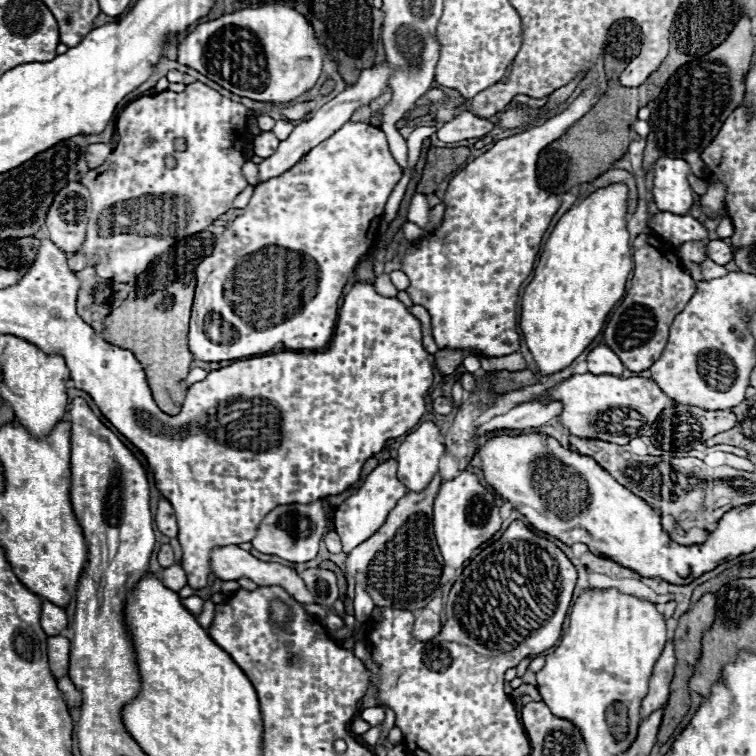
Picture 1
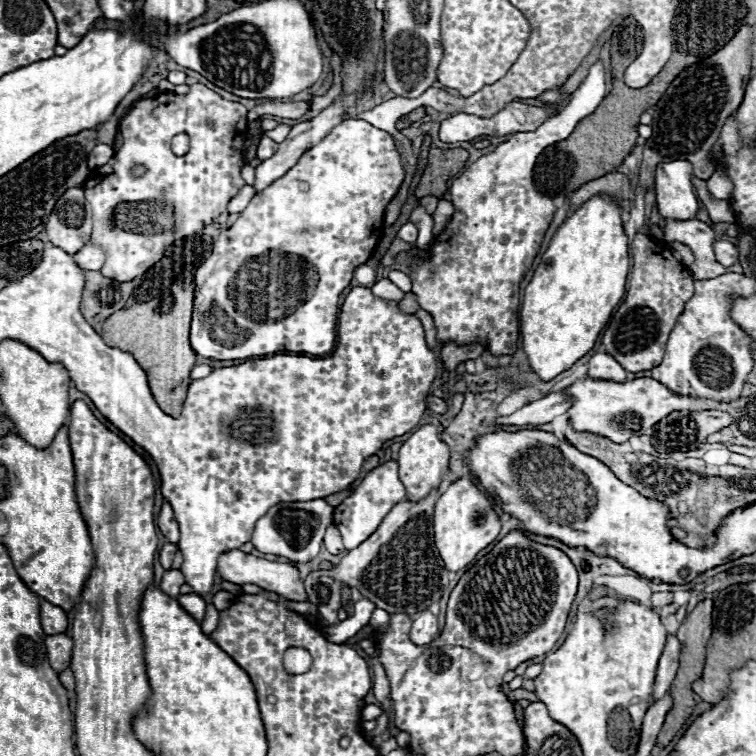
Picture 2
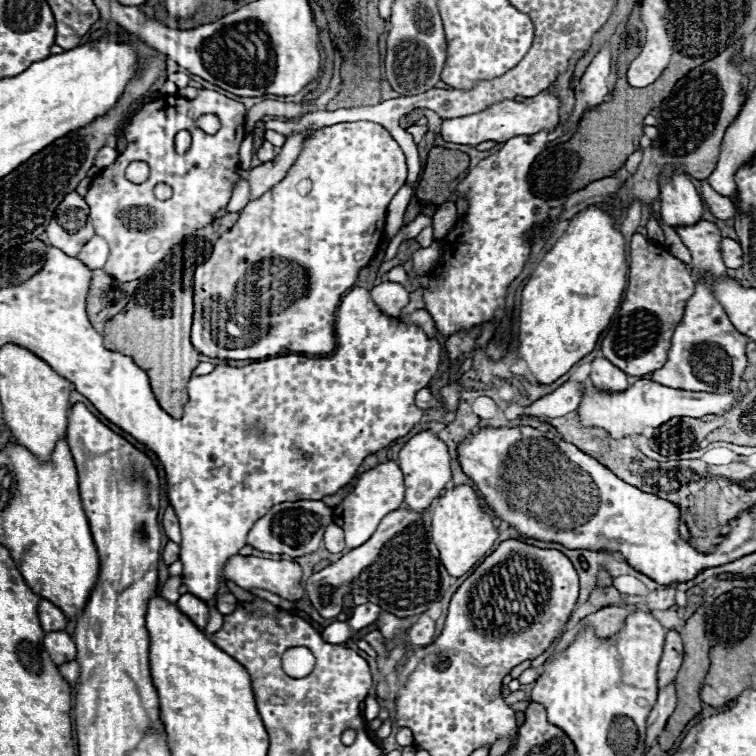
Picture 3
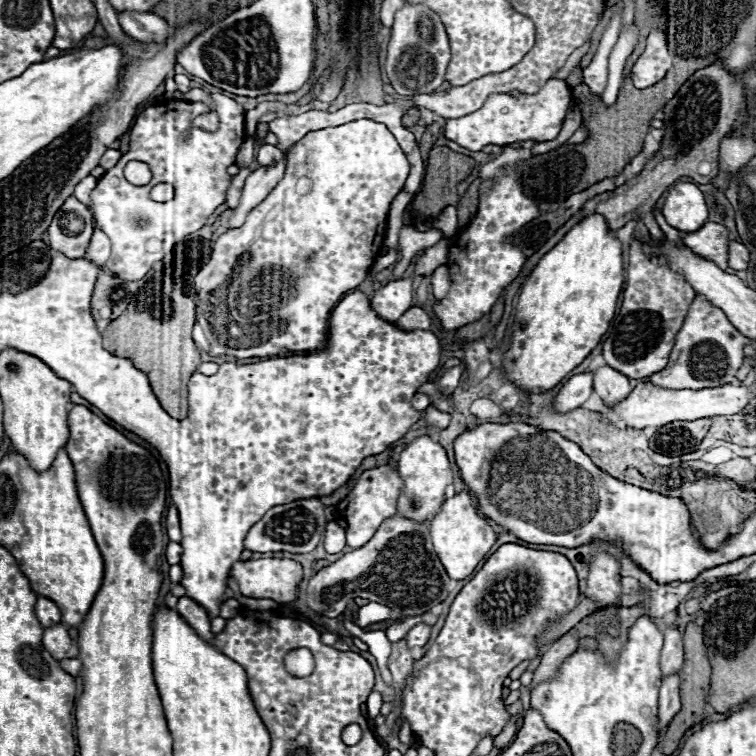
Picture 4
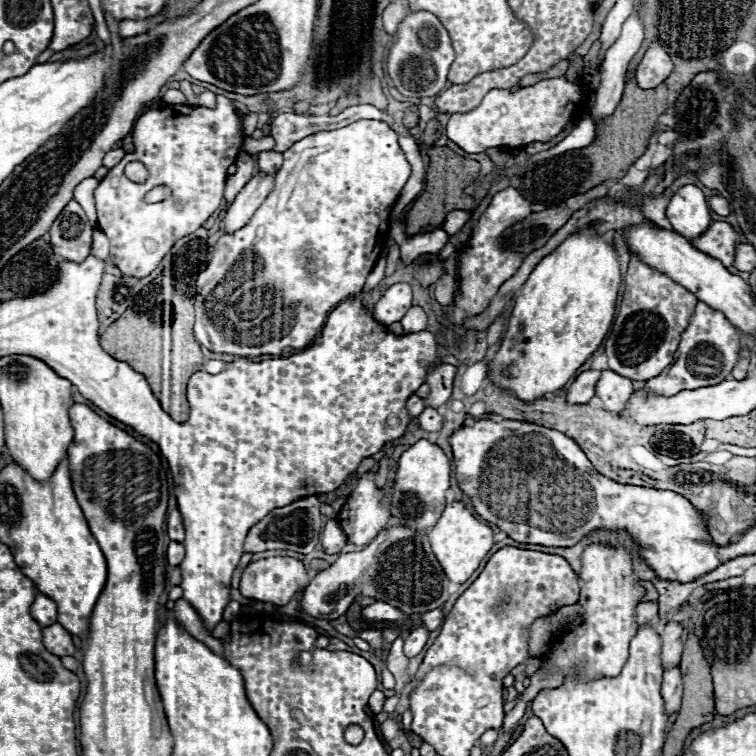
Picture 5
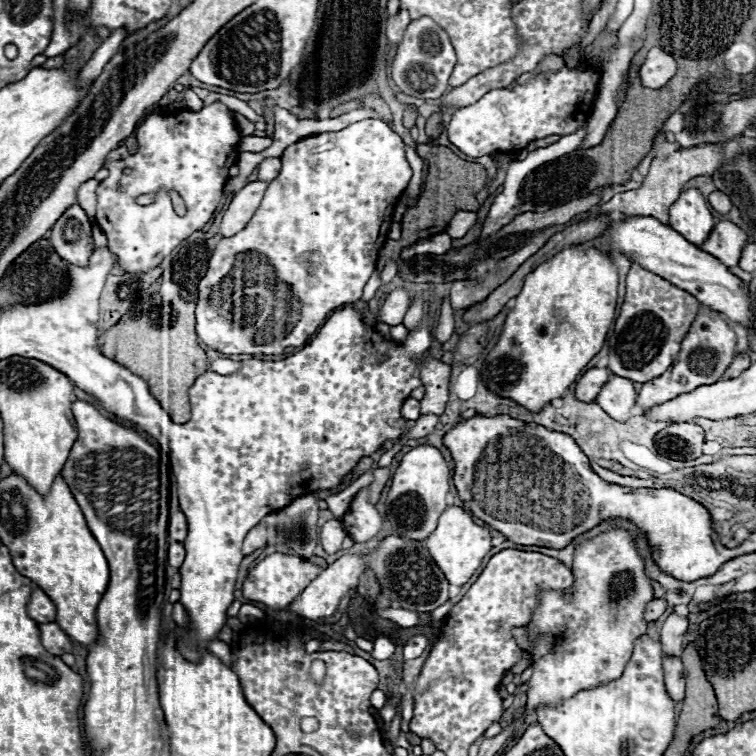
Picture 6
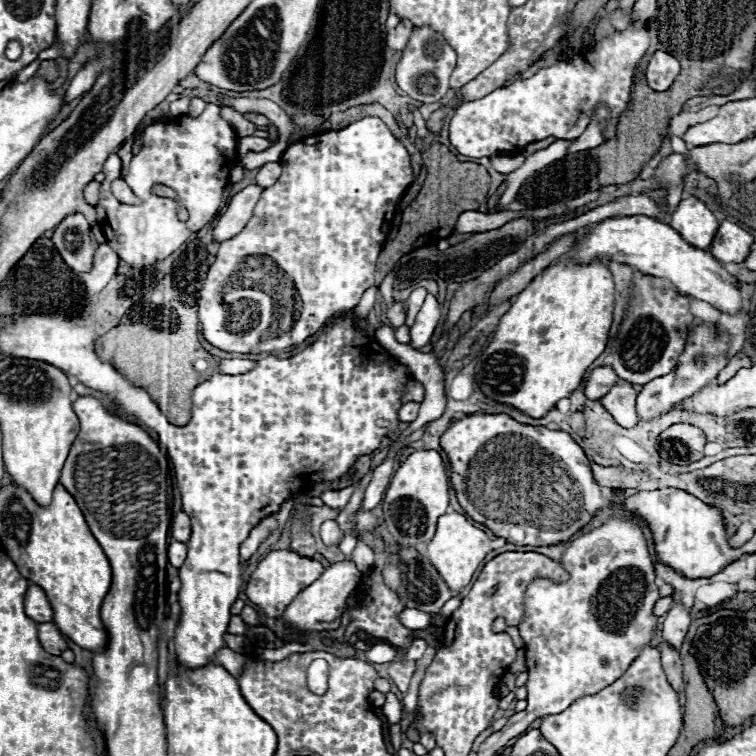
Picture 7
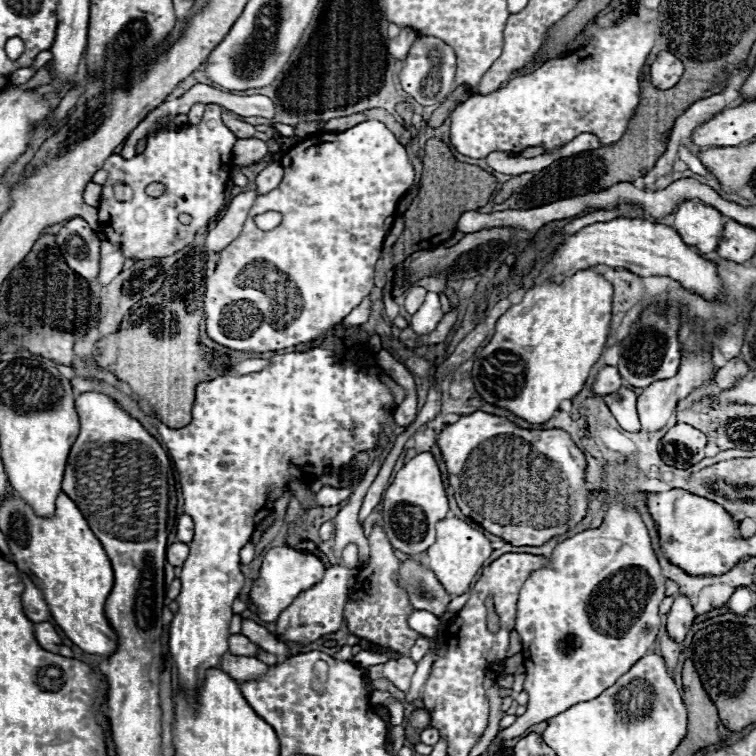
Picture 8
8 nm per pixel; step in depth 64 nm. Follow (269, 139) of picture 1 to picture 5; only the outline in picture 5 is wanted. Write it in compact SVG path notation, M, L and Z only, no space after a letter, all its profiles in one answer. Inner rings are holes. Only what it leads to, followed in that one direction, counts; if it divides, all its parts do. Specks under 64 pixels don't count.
M260 152L258 154L258 168L262 174L276 174L280 166L282 166L280 152Z

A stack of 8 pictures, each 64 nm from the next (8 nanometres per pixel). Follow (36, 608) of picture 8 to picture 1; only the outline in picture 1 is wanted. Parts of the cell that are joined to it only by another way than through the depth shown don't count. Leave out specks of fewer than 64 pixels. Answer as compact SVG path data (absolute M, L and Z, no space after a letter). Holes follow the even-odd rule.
M44 602L44 604L42 604L40 624L42 624L42 628L44 628L44 632L46 632L48 636L58 636L58 634L66 628L66 624L68 624L64 608L54 606L54 604L50 604L50 602Z

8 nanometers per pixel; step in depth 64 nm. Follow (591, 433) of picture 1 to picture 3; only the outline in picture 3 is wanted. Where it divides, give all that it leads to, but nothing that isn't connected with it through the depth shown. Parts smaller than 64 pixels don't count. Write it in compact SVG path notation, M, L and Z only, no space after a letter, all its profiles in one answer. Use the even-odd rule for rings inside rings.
M638 380L636 384L632 384L626 392L620 394L606 394L594 388L584 392L582 404L578 408L580 420L584 426L600 426L604 430L608 430L610 434L632 434L632 432L642 432L646 426L662 426L664 422L672 420L672 418L702 418L708 414L724 414L732 408L736 408L736 404L740 402L742 394L736 390L730 392L688 392L688 390L676 390L676 388L666 388L662 384L656 384L652 380Z

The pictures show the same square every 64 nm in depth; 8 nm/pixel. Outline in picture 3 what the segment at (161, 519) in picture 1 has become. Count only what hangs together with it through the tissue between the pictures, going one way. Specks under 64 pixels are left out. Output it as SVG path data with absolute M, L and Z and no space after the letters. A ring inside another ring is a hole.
M168 506L166 508L166 512L164 512L164 518L162 518L162 526L164 526L164 532L166 532L166 536L172 540L172 542L180 542L180 530L178 530L178 518L176 518L176 514L174 514L174 510L172 510L172 506Z

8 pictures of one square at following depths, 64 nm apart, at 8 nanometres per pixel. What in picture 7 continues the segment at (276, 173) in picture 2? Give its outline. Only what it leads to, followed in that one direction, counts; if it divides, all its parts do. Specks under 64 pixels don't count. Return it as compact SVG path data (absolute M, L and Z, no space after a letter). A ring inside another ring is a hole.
M246 186L236 196L232 196L226 212L220 216L216 228L212 230L212 242L226 242L228 238L234 238L240 234L240 230L246 226L248 218L252 218L252 210L256 202L260 200L262 188L260 186Z

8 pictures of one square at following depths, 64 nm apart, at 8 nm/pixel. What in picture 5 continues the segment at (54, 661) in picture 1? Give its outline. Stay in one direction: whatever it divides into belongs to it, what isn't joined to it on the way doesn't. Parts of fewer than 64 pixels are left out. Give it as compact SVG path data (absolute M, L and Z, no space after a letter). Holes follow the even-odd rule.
M60 624L44 626L42 634L44 634L44 646L46 646L46 650L52 652L54 656L72 656L76 652L72 636Z

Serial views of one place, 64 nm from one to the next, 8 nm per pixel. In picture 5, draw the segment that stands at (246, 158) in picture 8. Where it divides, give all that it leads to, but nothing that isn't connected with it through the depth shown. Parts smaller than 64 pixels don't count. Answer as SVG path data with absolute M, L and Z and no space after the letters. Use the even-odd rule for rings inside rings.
M248 136L248 138L244 140L242 150L248 152L248 154L260 154L260 150L272 150L272 146L274 146L272 136L266 136L266 138L250 138L250 136Z

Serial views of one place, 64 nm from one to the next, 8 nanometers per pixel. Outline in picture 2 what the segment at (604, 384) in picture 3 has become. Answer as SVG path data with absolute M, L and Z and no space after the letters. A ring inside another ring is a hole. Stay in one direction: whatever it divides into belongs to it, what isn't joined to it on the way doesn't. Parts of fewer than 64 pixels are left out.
M598 352L590 358L590 378L608 378L610 382L624 382L626 380L626 370L606 352Z

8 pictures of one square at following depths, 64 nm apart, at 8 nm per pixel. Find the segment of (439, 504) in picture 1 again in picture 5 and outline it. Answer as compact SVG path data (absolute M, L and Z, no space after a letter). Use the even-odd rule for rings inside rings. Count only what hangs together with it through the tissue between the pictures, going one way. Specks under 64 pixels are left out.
M452 502L452 504L448 504L444 508L440 520L436 522L436 526L428 532L428 540L430 540L432 552L436 554L436 558L438 558L440 566L444 568L446 576L452 582L456 582L456 584L466 582L472 576L472 572L480 566L482 558L494 546L492 536L494 536L492 530L472 516L472 510L468 508L466 502Z

